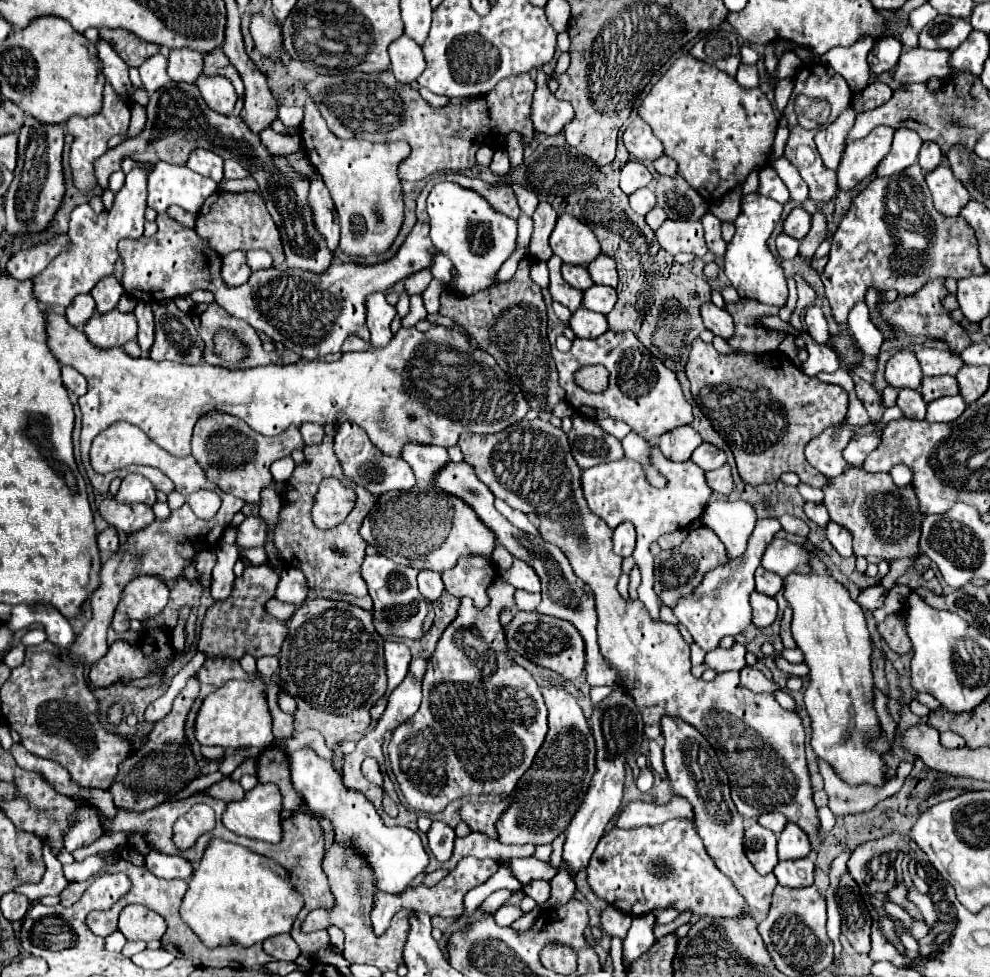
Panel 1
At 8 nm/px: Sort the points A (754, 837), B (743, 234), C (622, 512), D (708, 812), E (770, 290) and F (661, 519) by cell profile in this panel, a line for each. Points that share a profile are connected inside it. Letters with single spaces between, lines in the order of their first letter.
A
B E
C F
D

